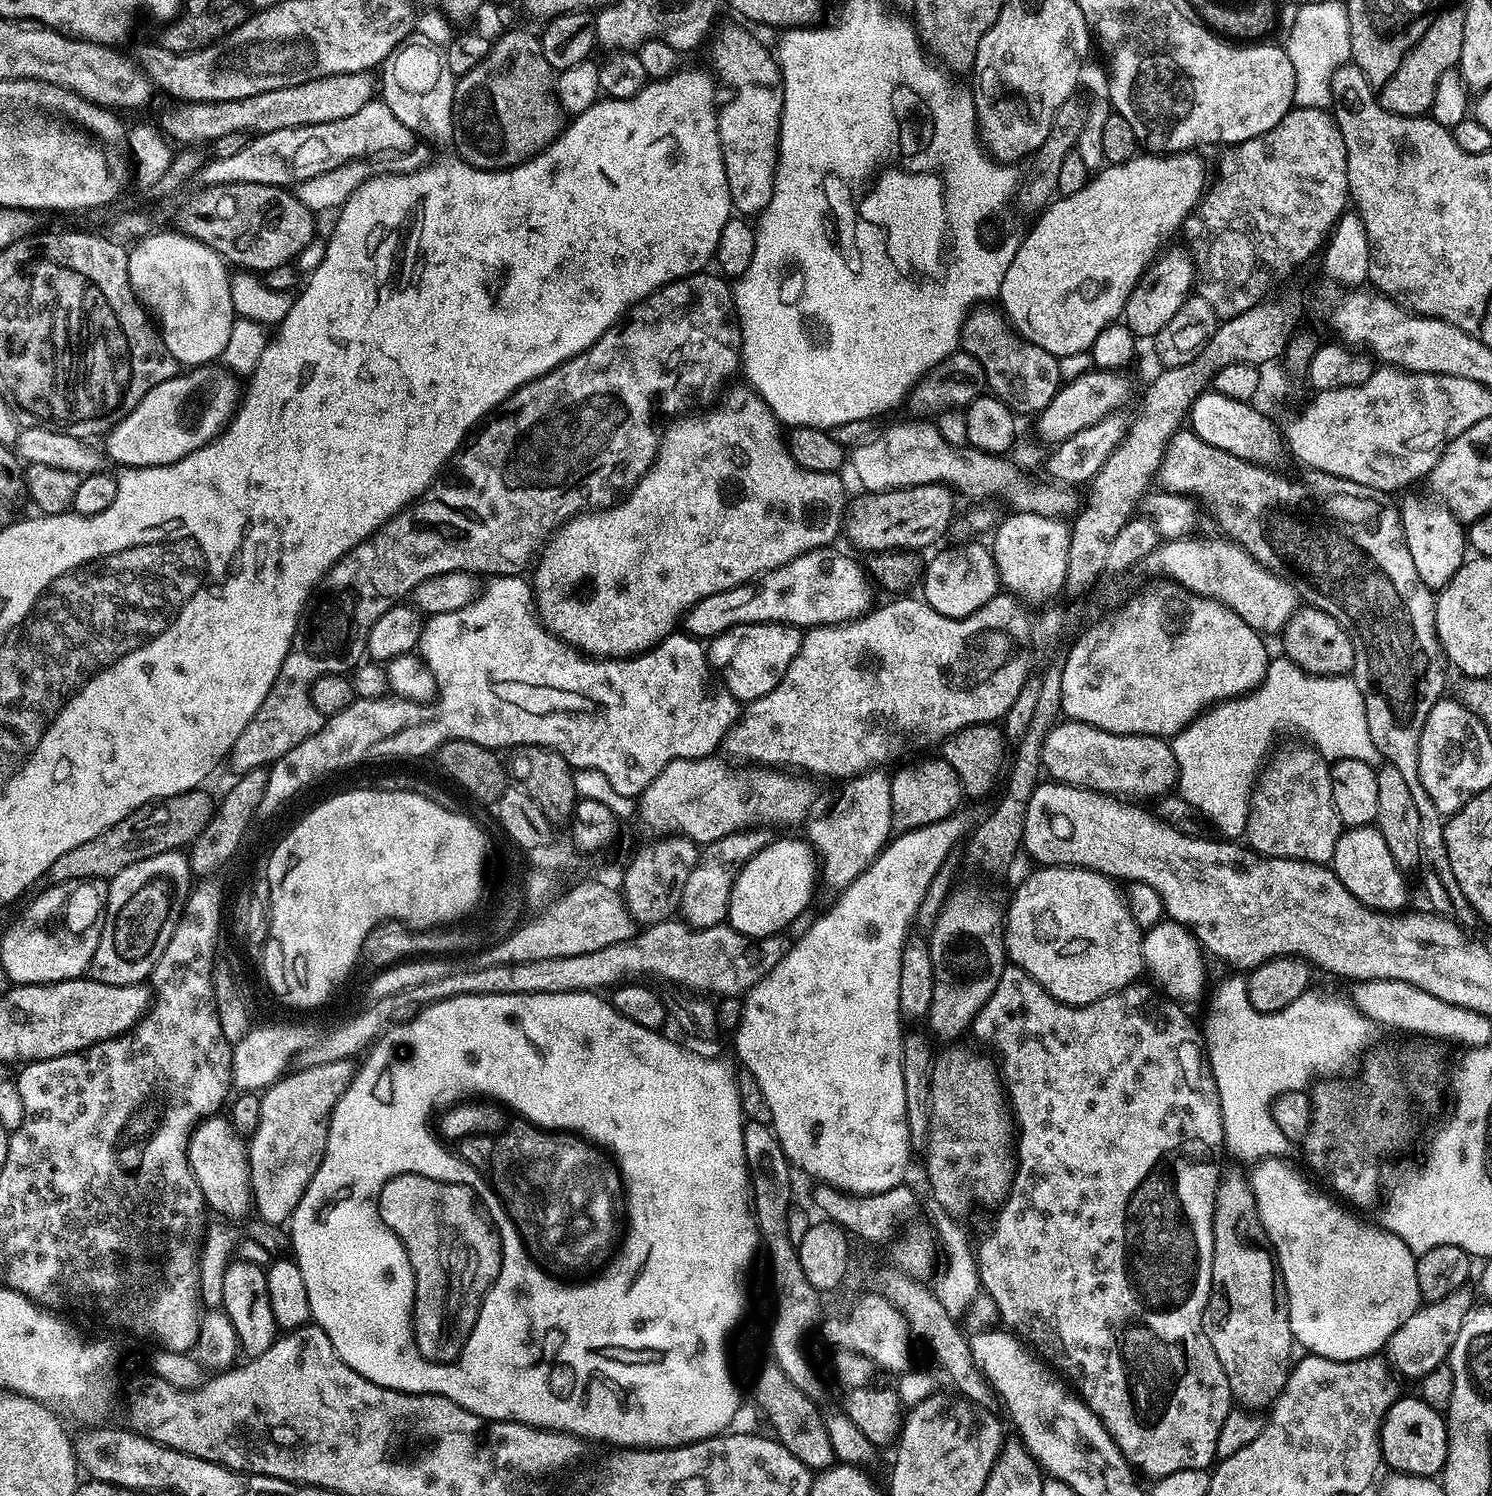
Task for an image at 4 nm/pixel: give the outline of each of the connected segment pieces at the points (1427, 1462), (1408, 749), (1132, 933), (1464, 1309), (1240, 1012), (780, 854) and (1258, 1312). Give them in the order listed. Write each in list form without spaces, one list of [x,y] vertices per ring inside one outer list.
[[[1401,1395],[1390,1406],[1380,1427],[1380,1454],[1393,1473],[1406,1476],[1439,1477],[1448,1453],[1448,1425],[1419,1395]]]
[[[1179,430],[1173,433],[1172,437],[1164,445],[1164,454],[1160,460],[1158,471],[1159,487],[1165,492],[1177,492],[1180,496],[1191,496],[1201,505],[1204,504],[1212,511],[1212,516],[1216,519],[1216,524],[1221,528],[1223,535],[1234,544],[1239,544],[1246,549],[1263,568],[1269,568],[1276,576],[1281,576],[1287,584],[1295,587],[1296,595],[1305,605],[1322,610],[1330,614],[1341,624],[1346,631],[1350,642],[1354,646],[1354,666],[1351,670],[1351,677],[1355,680],[1358,690],[1362,694],[1362,702],[1366,706],[1366,726],[1370,726],[1370,738],[1374,746],[1380,751],[1381,757],[1394,770],[1402,770],[1402,779],[1406,782],[1410,794],[1414,797],[1414,807],[1418,810],[1418,830],[1420,831],[1420,866],[1418,875],[1424,879],[1424,892],[1428,895],[1431,911],[1437,914],[1451,913],[1454,911],[1465,911],[1464,895],[1458,886],[1458,878],[1450,870],[1450,854],[1446,854],[1446,838],[1444,837],[1445,817],[1441,816],[1438,806],[1434,806],[1434,801],[1430,794],[1426,794],[1426,786],[1422,786],[1422,774],[1418,774],[1418,750],[1420,749],[1420,739],[1422,738],[1422,726],[1426,726],[1426,718],[1430,718],[1430,710],[1445,695],[1444,692],[1444,671],[1449,671],[1450,665],[1444,655],[1444,648],[1440,645],[1440,639],[1436,633],[1436,596],[1433,589],[1418,578],[1418,570],[1414,567],[1414,558],[1410,558],[1410,550],[1406,546],[1404,537],[1404,527],[1400,521],[1400,504],[1397,503],[1389,493],[1382,490],[1374,490],[1370,486],[1358,486],[1358,482],[1350,482],[1346,478],[1331,476],[1325,472],[1312,472],[1309,480],[1287,480],[1284,476],[1272,472],[1271,467],[1262,464],[1251,464],[1226,450],[1218,450],[1218,446],[1210,446],[1210,442],[1202,442],[1198,434],[1191,430]]]
[[[1040,866],[1035,870],[1006,904],[1007,959],[1063,1004],[1098,1002],[1106,994],[1137,983],[1145,971],[1142,929],[1134,922],[1121,889],[1109,877],[1088,868]]]
[[[1468,1290],[1451,1292],[1446,1298],[1421,1303],[1410,1318],[1388,1339],[1386,1360],[1401,1377],[1409,1376],[1412,1382],[1419,1381],[1421,1376],[1430,1374],[1438,1365],[1445,1363],[1452,1353],[1454,1341],[1458,1338],[1458,1330],[1462,1330],[1462,1322],[1474,1307],[1472,1296]]]
[[[1240,974],[1232,975],[1236,976],[1226,977],[1217,986],[1216,993],[1208,1004],[1208,1017],[1204,1024],[1202,1020],[1202,1044],[1206,1049],[1208,1064],[1212,1067],[1212,1077],[1218,1086],[1227,1155],[1259,1162],[1273,1155],[1272,1136],[1280,1136],[1278,1126],[1272,1121],[1273,1100],[1284,1092],[1305,1091],[1316,1078],[1316,1072],[1321,1077],[1329,1077],[1335,1073],[1332,1072],[1335,1068],[1347,1066],[1348,1056],[1359,1057],[1365,1051],[1364,1043],[1368,1040],[1370,1021],[1345,999],[1323,1000],[1315,990],[1305,992],[1297,1000],[1290,1002],[1290,1006],[1277,1012],[1259,1012],[1248,1001],[1247,979]]]
[[[807,839],[776,840],[773,844],[772,841],[765,843],[764,848],[758,850],[758,854],[754,854],[750,862],[746,862],[746,866],[742,866],[734,882],[727,923],[749,938],[783,933],[787,924],[794,923],[807,910],[808,903],[812,900],[812,891],[816,888],[816,880],[818,884],[818,856]]]
[[[1225,1175],[1216,1186],[1216,1213],[1212,1216],[1214,1230],[1214,1262],[1212,1263],[1212,1289],[1204,1311],[1204,1333],[1208,1335],[1222,1370],[1226,1370],[1226,1382],[1230,1382],[1232,1399],[1241,1409],[1271,1409],[1282,1394],[1288,1374],[1294,1367],[1294,1341],[1288,1317],[1288,1297],[1278,1287],[1276,1257],[1264,1235],[1256,1203],[1247,1183],[1236,1176]]]

